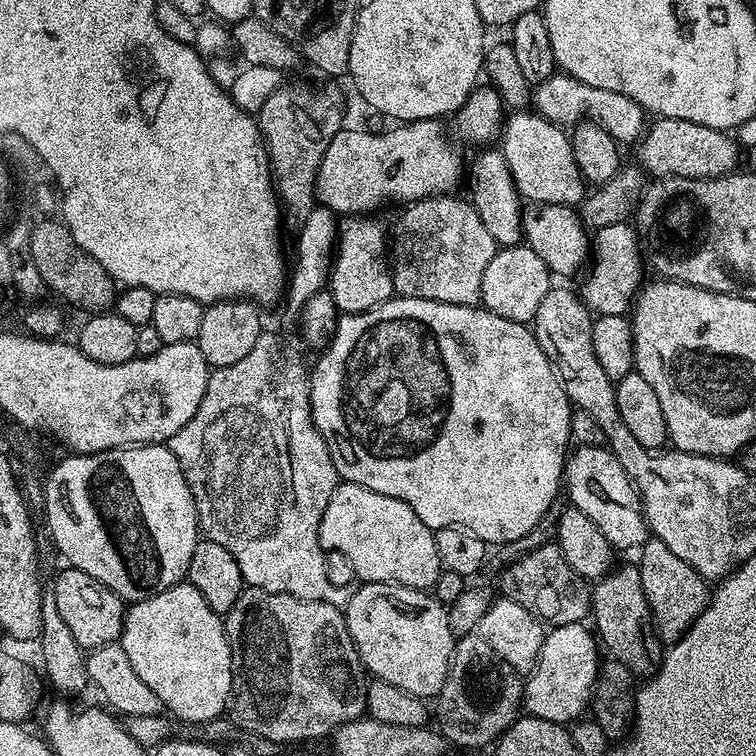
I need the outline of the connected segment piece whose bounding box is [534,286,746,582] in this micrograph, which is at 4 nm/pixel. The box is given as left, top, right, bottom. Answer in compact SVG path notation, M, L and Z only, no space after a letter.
M553 286L548 289L546 298L542 298L542 306L538 306L538 314L534 321L534 331L538 346L546 354L546 358L552 363L552 371L560 377L560 385L563 386L569 401L579 411L590 414L594 422L604 435L604 444L608 451L615 454L622 470L632 480L636 493L640 496L640 506L651 535L655 539L666 542L682 562L694 566L699 576L703 576L709 582L719 582L739 568L746 559L744 552L744 479L746 473L739 463L728 458L714 456L699 456L693 452L679 450L653 450L642 446L642 442L634 439L634 433L622 422L622 414L618 414L618 402L616 401L616 385L602 370L598 363L598 354L594 354L594 340L592 338L593 313L588 311L584 301L575 291L568 288Z

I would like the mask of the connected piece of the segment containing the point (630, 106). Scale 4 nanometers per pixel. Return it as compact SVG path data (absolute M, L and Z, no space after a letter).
M553 74L549 80L535 85L531 103L535 111L545 116L551 124L575 126L587 117L591 123L602 125L621 146L635 145L646 127L644 108L638 106L634 98L626 98L626 94L614 94L614 90L598 90L598 86L586 86L581 80L575 80L567 74Z

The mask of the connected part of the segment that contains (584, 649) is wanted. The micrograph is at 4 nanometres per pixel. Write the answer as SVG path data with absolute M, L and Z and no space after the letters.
M583 623L558 624L545 631L540 657L522 684L522 704L527 715L565 726L585 715L592 699L592 687L596 685L596 675L600 672L602 652L597 637L584 627Z

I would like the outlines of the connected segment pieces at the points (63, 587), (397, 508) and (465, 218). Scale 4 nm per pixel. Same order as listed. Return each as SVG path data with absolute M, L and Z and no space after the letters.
M64 566L64 569L57 574L56 582L51 585L51 588L58 602L59 613L62 614L63 621L70 626L70 631L74 634L74 639L80 648L91 650L119 641L120 631L124 629L126 604L105 584L90 578L90 574L82 574L82 570Z
M337 483L322 514L320 544L325 550L337 548L348 559L349 566L361 576L359 579L370 584L401 584L407 588L428 590L435 585L442 571L435 531L428 528L426 522L422 522L422 518L418 518L418 514L406 506L406 502L378 494L361 484Z
M445 194L413 200L390 228L392 287L397 297L422 298L467 308L480 304L482 276L498 246L490 238L482 218L478 218L476 207L458 197Z

